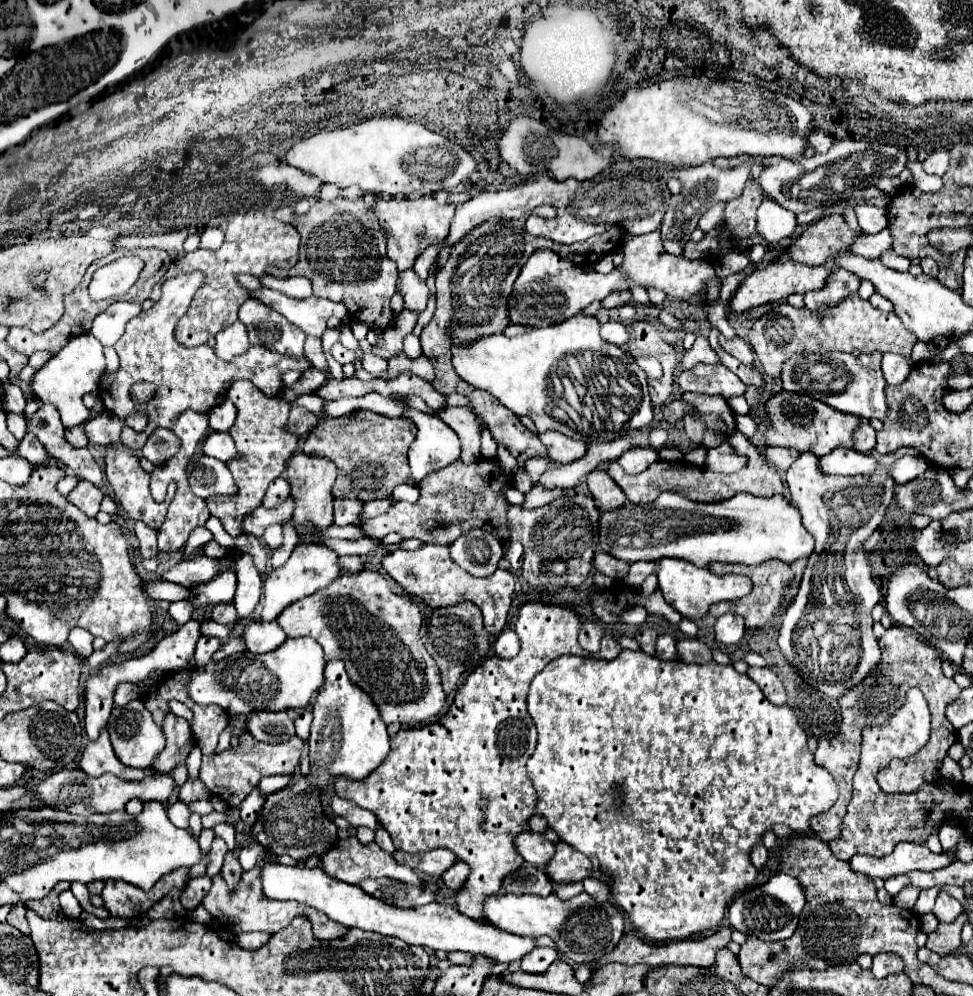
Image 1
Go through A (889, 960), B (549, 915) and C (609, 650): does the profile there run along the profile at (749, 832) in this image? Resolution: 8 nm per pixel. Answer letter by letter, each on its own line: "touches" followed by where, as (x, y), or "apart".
A: apart
B: touches (619, 907)
C: touches (607, 659)

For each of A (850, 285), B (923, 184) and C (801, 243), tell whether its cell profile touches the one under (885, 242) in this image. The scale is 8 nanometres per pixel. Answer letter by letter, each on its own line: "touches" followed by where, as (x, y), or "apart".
A: apart
B: apart
C: touches (851, 242)

